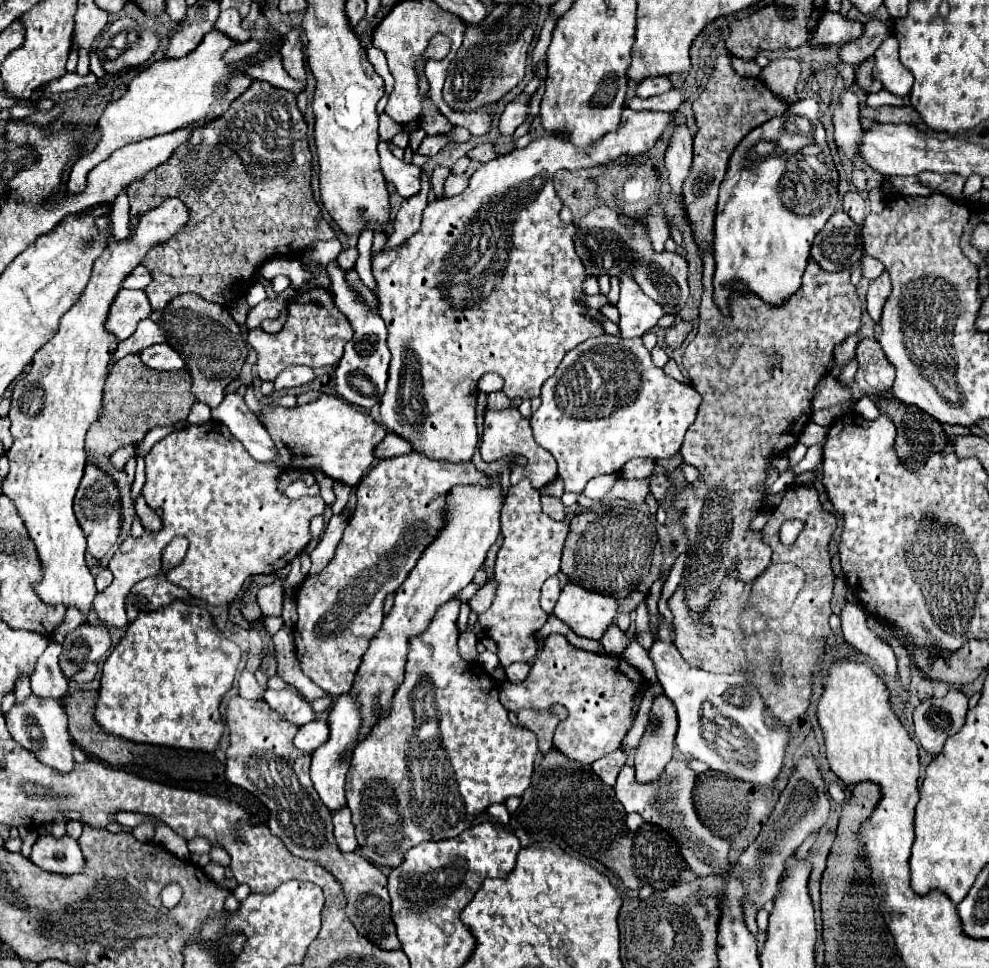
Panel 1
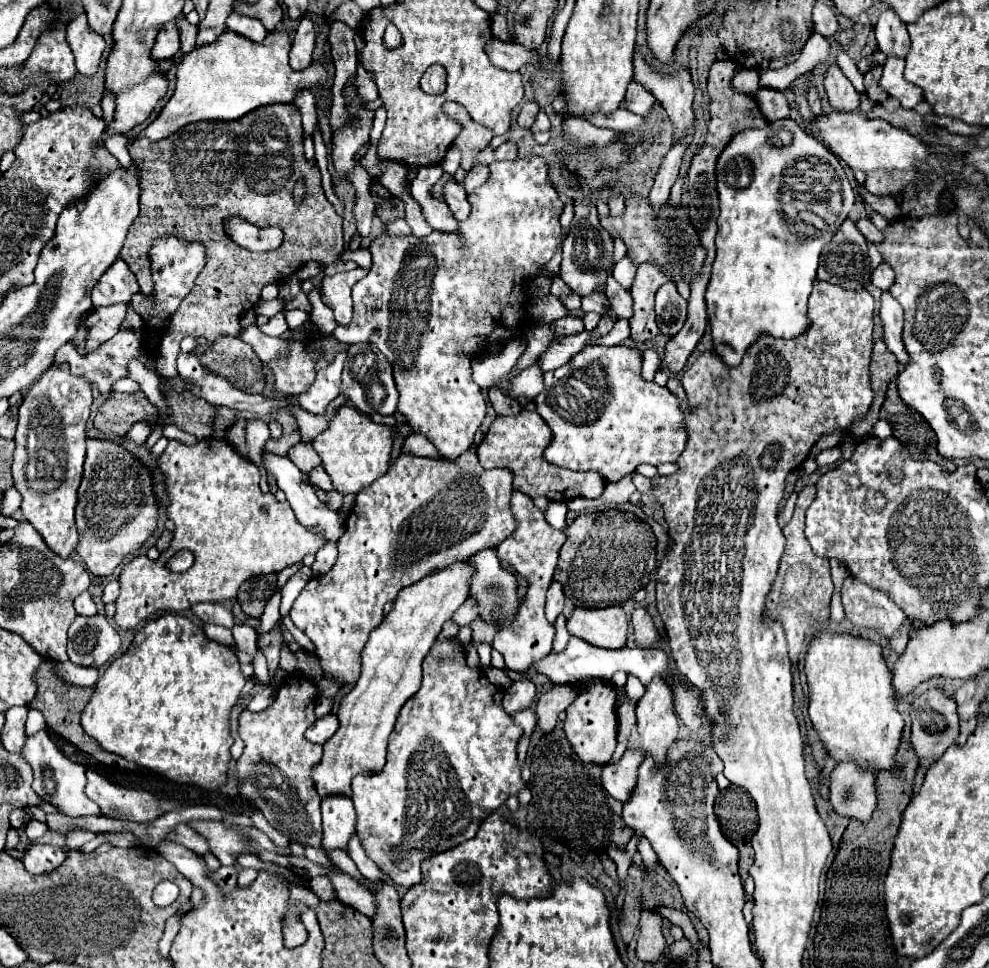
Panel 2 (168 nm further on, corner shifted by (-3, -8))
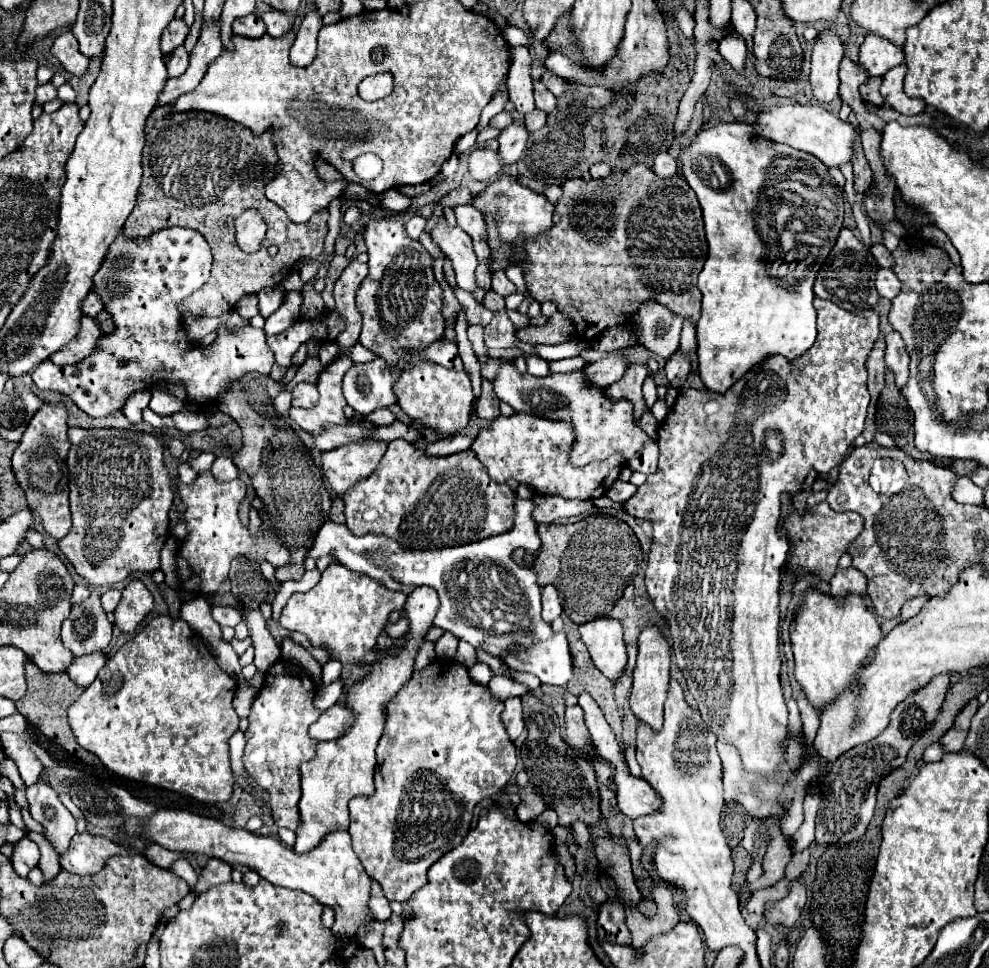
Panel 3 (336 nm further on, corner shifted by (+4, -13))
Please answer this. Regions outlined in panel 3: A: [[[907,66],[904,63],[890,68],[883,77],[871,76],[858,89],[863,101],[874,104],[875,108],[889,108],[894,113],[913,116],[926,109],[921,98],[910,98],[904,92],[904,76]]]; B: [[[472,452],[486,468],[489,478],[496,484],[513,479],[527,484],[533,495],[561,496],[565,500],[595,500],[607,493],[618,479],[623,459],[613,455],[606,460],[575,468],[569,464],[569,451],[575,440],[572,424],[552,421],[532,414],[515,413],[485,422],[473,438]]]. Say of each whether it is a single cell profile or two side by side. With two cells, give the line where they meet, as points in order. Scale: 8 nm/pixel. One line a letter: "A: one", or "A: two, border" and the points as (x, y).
A: two, border (882, 77), (879, 93), (884, 99), (885, 105)
B: one

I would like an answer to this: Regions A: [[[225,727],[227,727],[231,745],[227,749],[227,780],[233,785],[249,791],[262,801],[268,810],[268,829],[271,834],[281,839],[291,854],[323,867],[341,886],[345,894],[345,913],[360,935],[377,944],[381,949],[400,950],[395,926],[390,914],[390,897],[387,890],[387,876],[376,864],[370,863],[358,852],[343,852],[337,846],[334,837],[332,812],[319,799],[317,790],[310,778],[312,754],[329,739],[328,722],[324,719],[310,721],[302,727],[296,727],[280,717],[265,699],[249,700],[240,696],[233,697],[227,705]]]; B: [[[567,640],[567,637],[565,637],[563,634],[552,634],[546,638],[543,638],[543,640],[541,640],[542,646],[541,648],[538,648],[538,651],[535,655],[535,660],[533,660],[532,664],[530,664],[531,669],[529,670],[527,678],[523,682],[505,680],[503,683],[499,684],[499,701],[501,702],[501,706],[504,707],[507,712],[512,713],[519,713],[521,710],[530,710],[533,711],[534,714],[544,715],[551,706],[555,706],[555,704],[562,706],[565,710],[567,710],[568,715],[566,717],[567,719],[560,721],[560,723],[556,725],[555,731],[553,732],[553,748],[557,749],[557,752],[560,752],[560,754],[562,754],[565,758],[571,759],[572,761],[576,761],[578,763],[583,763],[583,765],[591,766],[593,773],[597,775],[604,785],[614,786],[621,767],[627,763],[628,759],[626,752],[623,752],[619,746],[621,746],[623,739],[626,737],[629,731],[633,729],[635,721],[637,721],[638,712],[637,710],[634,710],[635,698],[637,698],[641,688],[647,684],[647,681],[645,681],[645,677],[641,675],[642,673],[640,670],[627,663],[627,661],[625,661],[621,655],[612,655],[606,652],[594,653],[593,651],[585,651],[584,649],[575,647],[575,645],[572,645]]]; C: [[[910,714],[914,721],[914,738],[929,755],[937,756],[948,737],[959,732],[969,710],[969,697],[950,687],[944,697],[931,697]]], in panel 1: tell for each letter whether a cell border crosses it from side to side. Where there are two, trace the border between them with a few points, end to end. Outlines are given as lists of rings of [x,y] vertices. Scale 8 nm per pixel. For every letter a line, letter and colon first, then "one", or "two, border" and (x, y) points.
A: two, border (298, 728), (292, 738), (292, 744), (298, 750), (311, 754)
B: two, border (619, 749), (617, 748), (611, 753), (597, 758), (591, 765)
C: one

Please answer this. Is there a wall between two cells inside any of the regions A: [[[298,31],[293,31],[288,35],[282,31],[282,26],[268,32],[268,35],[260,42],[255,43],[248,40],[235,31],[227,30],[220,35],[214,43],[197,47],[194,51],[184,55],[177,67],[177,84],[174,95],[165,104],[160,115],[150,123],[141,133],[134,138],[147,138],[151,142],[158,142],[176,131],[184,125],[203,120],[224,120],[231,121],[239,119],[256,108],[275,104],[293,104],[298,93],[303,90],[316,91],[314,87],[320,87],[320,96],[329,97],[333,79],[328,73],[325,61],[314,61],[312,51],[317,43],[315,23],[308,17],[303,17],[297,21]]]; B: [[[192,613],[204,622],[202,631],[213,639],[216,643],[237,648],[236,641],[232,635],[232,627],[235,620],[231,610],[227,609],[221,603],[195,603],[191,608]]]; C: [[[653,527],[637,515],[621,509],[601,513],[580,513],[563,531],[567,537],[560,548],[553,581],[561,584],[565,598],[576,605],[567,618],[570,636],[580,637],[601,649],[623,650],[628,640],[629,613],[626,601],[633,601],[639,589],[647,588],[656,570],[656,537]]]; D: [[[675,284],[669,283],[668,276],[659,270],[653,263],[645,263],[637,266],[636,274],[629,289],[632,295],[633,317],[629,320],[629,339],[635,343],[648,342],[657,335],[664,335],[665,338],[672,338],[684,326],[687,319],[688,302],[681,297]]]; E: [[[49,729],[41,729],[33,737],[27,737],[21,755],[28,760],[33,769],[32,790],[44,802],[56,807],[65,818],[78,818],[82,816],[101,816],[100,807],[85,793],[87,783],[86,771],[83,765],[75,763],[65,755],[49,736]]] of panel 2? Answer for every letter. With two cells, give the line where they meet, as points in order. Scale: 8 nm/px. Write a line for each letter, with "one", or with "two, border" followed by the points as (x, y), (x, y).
A: two, border (292, 35), (288, 63), (294, 69), (302, 70), (312, 62)
B: two, border (204, 622), (220, 624), (230, 629)
C: two, border (623, 606), (609, 605), (601, 608), (576, 608)
D: two, border (668, 283), (663, 283), (654, 293), (653, 309), (659, 333)
E: one

